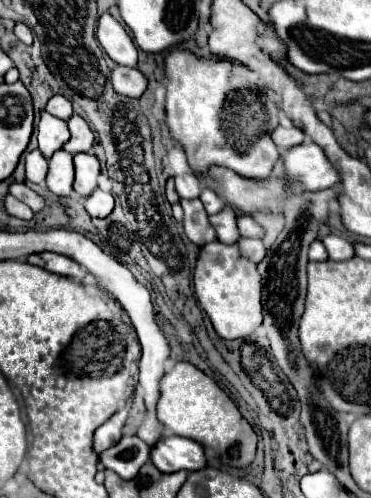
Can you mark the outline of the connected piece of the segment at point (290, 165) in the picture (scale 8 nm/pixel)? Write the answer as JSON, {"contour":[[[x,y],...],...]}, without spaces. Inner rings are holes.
{"contour":[[[311,141],[287,149],[283,165],[287,181],[301,185],[305,191],[321,191],[339,183],[337,169],[329,163],[323,149]]]}

